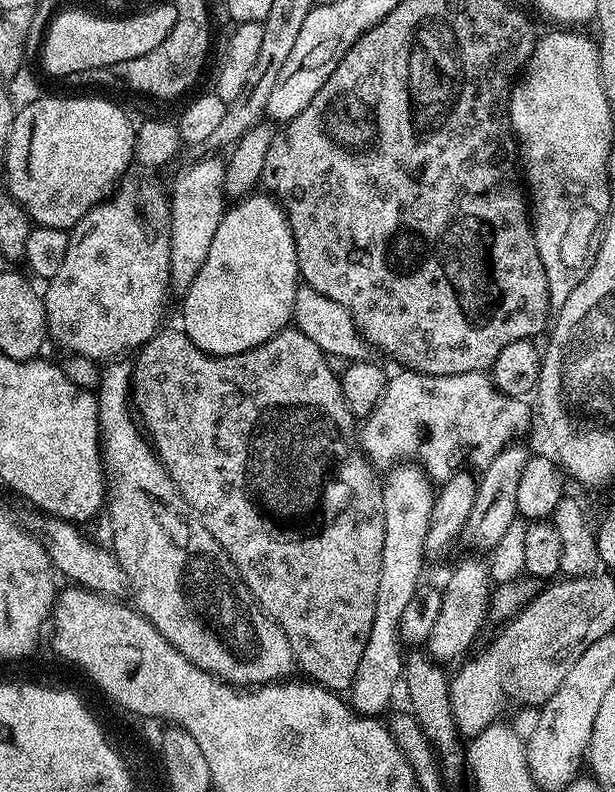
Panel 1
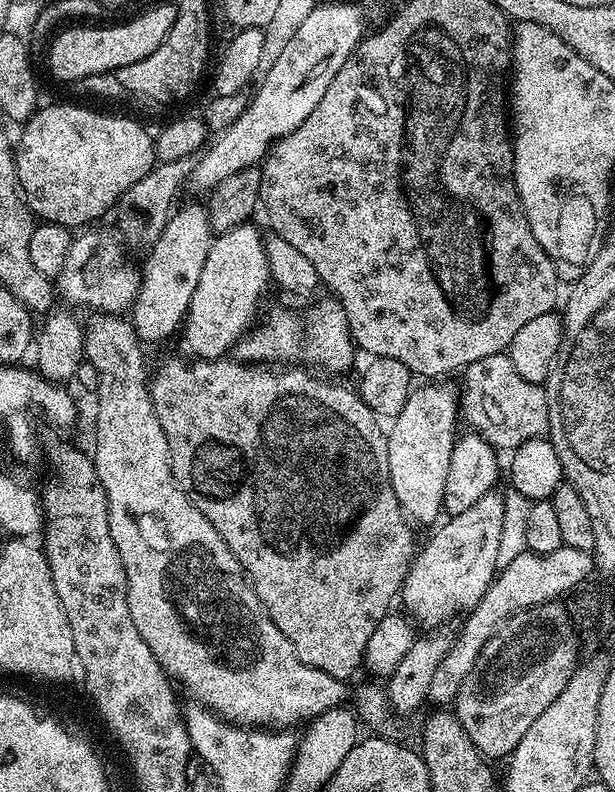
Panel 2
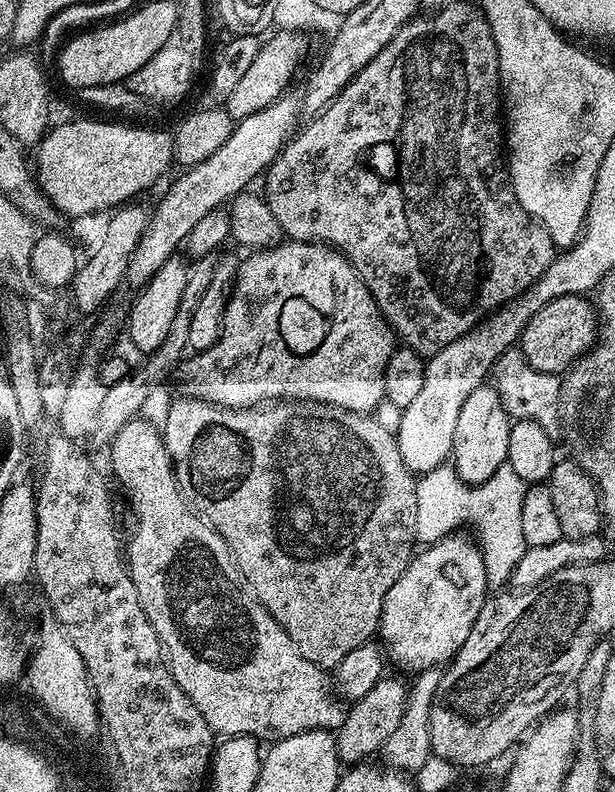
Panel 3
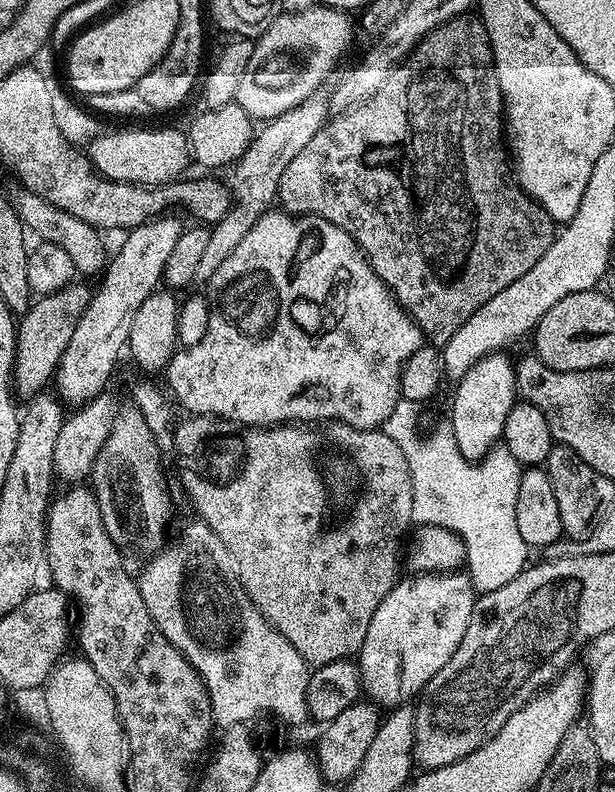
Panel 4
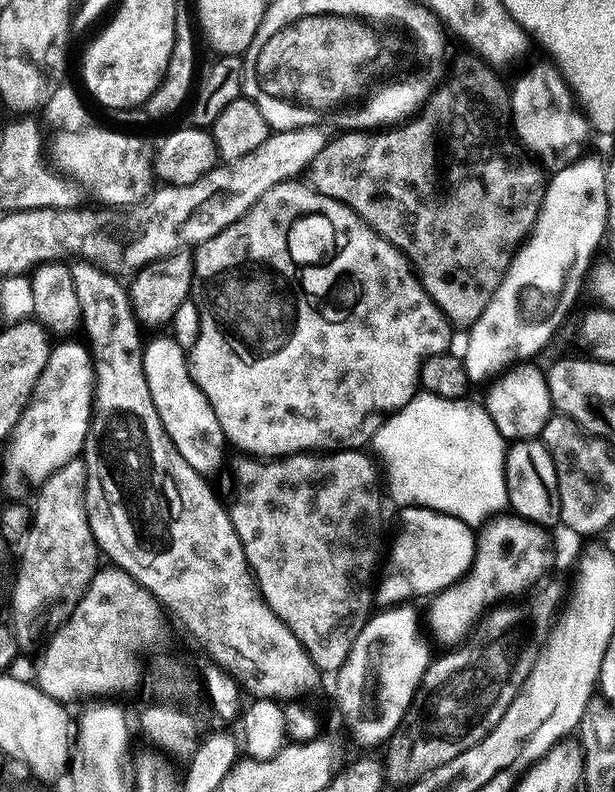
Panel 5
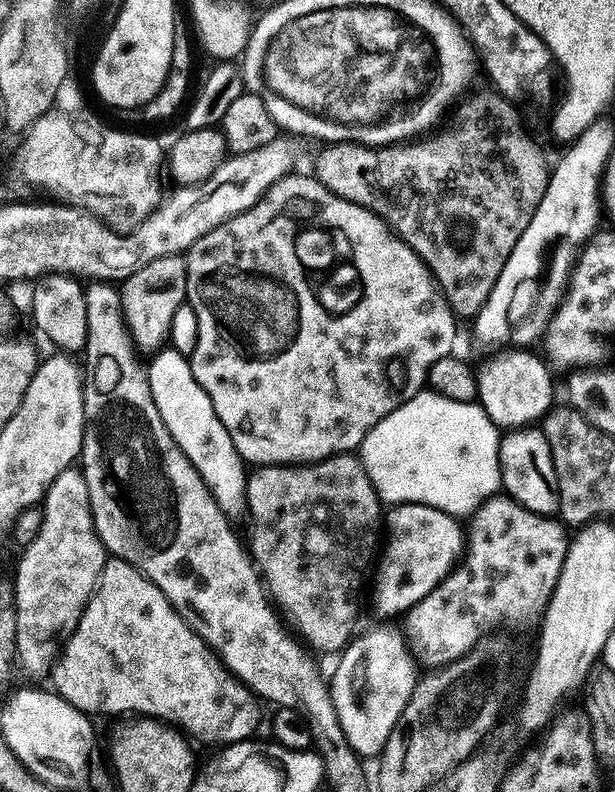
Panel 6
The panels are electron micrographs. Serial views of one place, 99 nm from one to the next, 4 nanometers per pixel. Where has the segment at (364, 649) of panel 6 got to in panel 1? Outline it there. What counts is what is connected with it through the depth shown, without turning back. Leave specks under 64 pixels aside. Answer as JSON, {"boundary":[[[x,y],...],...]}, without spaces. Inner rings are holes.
{"boundary":[[[513,442],[508,447],[503,448],[479,473],[474,506],[470,506],[470,518],[466,518],[462,533],[462,540],[465,540],[470,547],[485,548],[485,550],[496,548],[498,542],[502,542],[502,534],[506,534],[506,530],[510,530],[510,526],[517,523],[518,481],[522,479],[522,469],[526,466],[529,455],[529,449],[524,449],[520,442]]]}

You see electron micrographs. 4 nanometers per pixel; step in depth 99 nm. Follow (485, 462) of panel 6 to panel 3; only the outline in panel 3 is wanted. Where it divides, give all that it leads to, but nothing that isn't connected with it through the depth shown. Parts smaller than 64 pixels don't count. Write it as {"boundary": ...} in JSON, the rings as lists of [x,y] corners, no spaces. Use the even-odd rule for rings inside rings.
{"boundary":[[[506,462],[498,466],[498,470],[494,470],[494,474],[481,484],[462,482],[456,477],[456,469],[451,463],[440,464],[421,475],[416,485],[417,541],[431,541],[434,534],[463,529],[460,528],[463,524],[477,528],[480,531],[478,543],[480,552],[484,555],[489,589],[503,589],[511,581],[514,566],[518,566],[518,558],[522,558],[524,551],[529,548],[526,538],[522,538],[522,498],[526,498],[528,487]]]}

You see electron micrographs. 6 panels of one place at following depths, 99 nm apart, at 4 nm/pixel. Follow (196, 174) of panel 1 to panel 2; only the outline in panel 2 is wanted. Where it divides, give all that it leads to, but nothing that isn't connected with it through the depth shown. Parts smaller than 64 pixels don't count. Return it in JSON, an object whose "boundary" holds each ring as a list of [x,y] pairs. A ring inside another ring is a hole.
{"boundary":[[[200,204],[177,207],[147,253],[148,262],[142,268],[140,292],[130,309],[132,325],[145,345],[168,340],[175,332],[177,335],[181,331],[190,298],[194,298],[194,290],[198,290],[198,278],[202,278],[202,266],[206,266],[206,254],[214,239],[209,209]]]}

